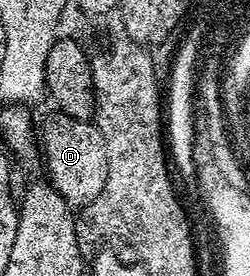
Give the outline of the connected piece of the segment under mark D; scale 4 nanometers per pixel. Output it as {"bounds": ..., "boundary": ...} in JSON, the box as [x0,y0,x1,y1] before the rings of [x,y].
{"bounds":[39,112,107,207],"boundary":[[[58,112],[57,117],[49,117],[39,125],[39,153],[45,156],[45,169],[49,172],[48,184],[63,195],[71,207],[91,203],[103,183],[107,183],[107,143],[93,121],[71,119],[66,113]]]}

